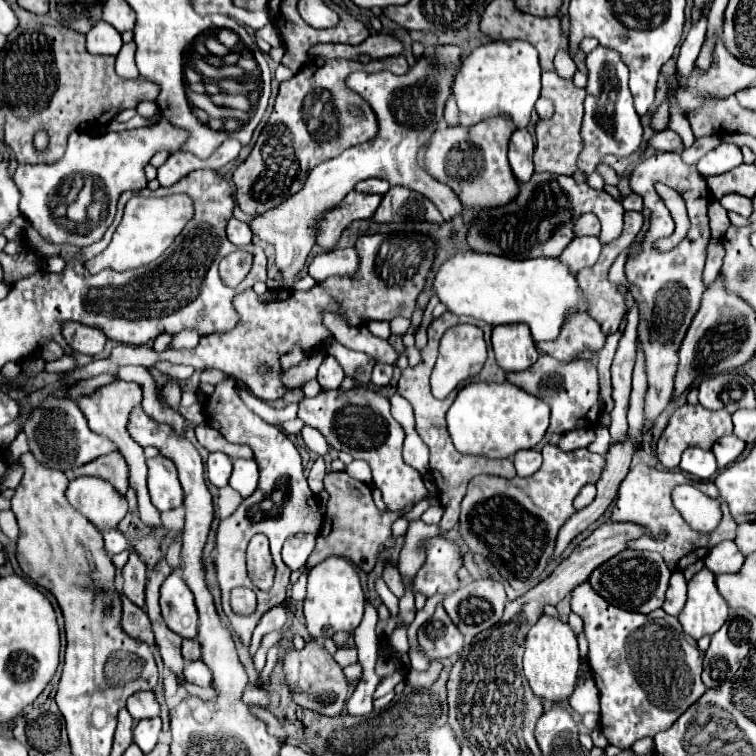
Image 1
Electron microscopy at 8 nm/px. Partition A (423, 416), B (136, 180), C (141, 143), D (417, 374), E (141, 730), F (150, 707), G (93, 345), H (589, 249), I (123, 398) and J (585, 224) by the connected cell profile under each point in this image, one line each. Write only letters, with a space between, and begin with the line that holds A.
A D
B C
E
F
G
H
I
J

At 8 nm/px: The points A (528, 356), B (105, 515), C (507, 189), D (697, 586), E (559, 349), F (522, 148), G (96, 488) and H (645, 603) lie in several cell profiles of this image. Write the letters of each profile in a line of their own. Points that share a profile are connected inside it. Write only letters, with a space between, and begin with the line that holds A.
A
B G
C
D
E
F
H

